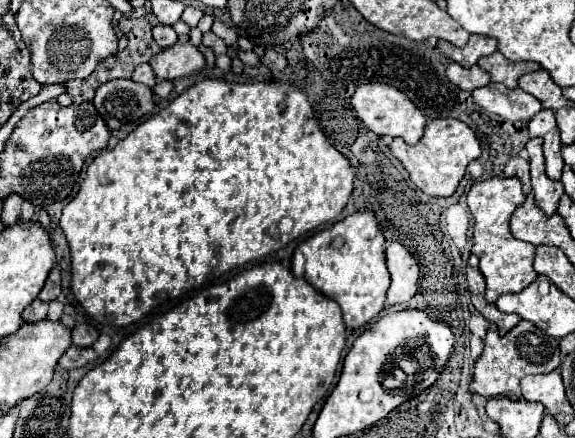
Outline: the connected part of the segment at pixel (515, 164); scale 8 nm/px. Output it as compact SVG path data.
M520 156L510 158L506 162L504 176L516 176L516 178L520 178L524 192L530 194L530 190L532 190L532 186L530 186L530 172L528 172L528 162L524 158L520 158Z

